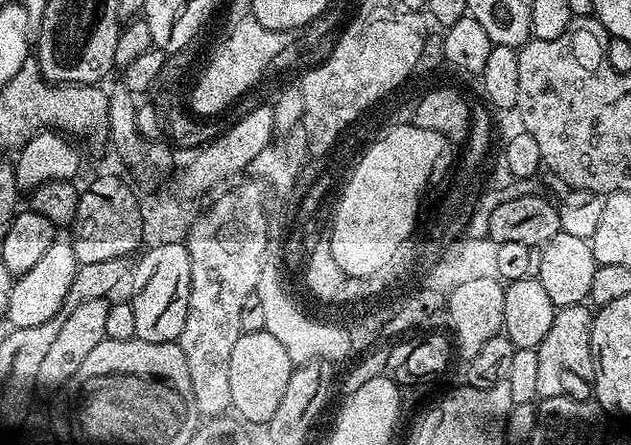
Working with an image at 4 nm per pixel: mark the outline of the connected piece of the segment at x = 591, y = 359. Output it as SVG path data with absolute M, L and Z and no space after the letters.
M572 304L566 308L557 308L555 318L551 322L551 330L547 330L547 338L543 338L543 342L537 348L539 366L535 390L538 397L550 400L566 396L572 400L588 401L593 396L593 381L595 379L595 357L591 346L593 318L594 313L585 304Z

